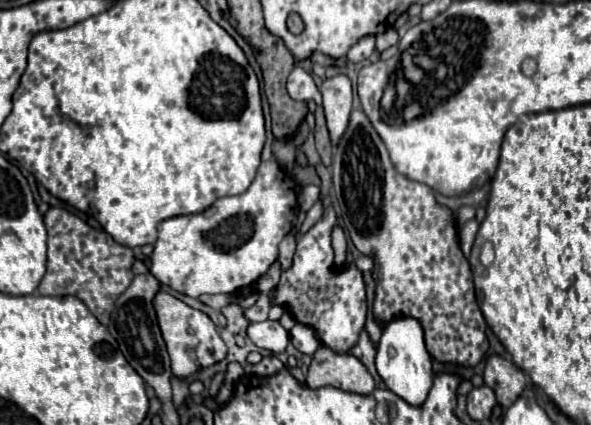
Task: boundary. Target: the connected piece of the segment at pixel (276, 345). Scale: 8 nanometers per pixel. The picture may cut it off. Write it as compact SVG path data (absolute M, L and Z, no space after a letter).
M265 319L259 323L249 323L247 337L259 349L269 349L273 353L281 353L289 345L289 333L281 327L279 321L271 321L271 319Z

